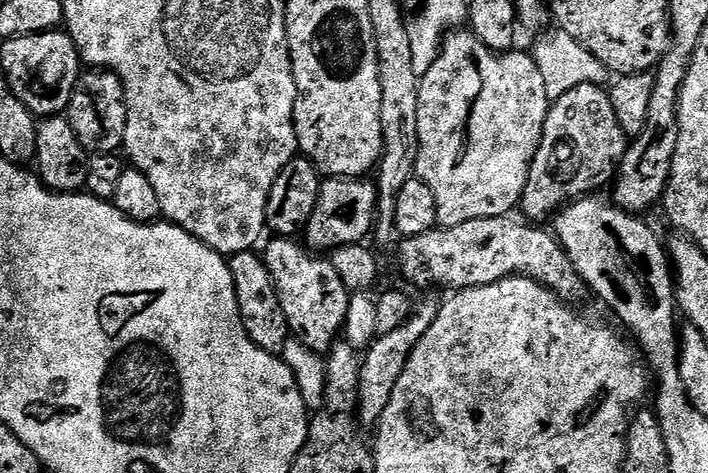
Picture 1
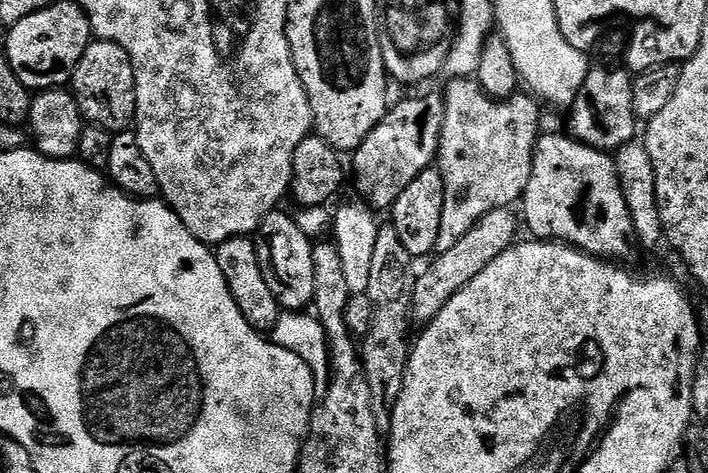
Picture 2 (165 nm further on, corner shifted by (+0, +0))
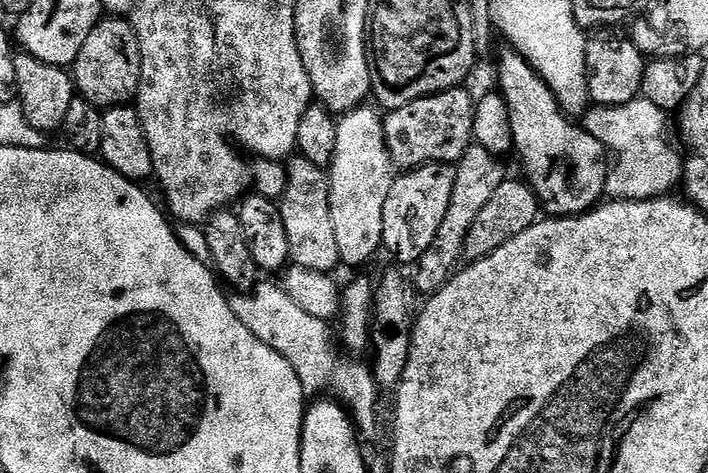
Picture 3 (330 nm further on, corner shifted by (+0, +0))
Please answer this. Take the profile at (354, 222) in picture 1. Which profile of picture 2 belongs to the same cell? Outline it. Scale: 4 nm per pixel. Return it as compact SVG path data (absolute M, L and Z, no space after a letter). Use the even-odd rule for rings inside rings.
M412 96L389 107L388 112L366 134L363 142L351 153L350 168L356 171L356 184L364 196L372 196L373 209L391 210L398 202L402 190L418 178L420 172L433 167L440 150L440 131L444 121L444 98L437 96Z

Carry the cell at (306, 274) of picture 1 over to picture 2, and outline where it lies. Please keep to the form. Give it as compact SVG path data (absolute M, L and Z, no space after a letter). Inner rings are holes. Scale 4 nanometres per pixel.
M283 211L271 212L254 233L258 250L258 266L262 266L262 278L266 278L266 286L270 286L270 294L278 298L281 309L298 312L307 309L314 298L314 247L313 241L296 225L291 215L283 216Z

